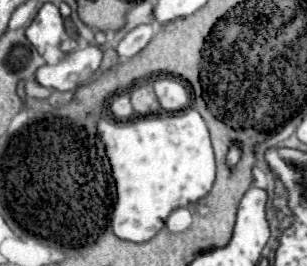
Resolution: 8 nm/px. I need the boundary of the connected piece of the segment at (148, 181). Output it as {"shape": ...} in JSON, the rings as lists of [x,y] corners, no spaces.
{"shape":[[[187,108],[181,114],[153,114],[129,122],[109,118],[101,118],[97,126],[119,194],[109,228],[123,240],[147,242],[165,226],[167,216],[175,208],[195,204],[211,190],[215,160],[209,132],[195,108]]]}

